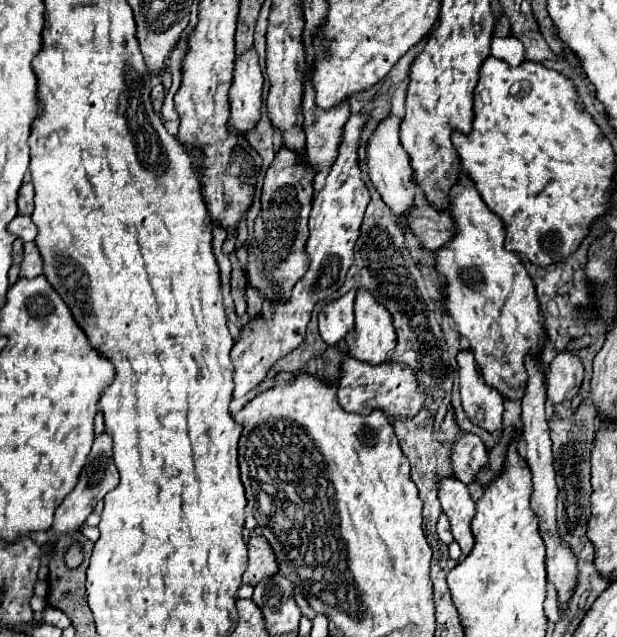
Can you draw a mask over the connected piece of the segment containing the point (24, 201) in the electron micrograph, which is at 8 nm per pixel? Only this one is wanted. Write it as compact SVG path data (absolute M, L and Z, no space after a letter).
M32 182L22 184L20 194L18 194L18 214L32 214L32 198L34 198L34 186Z

